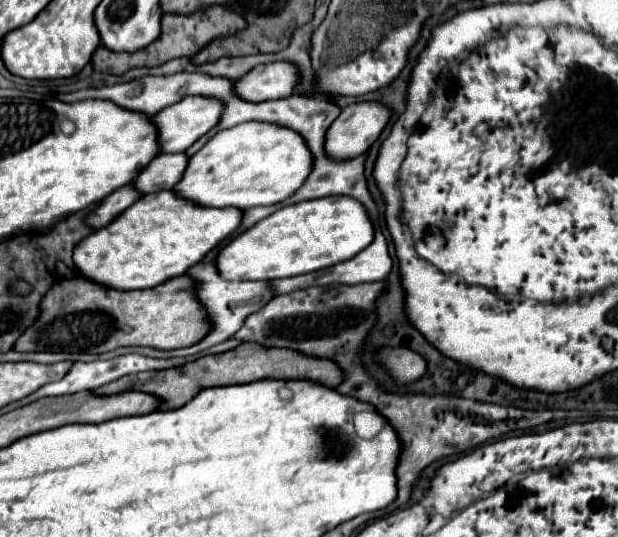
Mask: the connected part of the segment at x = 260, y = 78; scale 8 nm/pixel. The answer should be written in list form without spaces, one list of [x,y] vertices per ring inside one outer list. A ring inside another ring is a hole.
[[[268,63],[258,65],[254,71],[234,81],[234,93],[244,101],[270,101],[290,97],[298,83],[298,69],[292,63]]]

